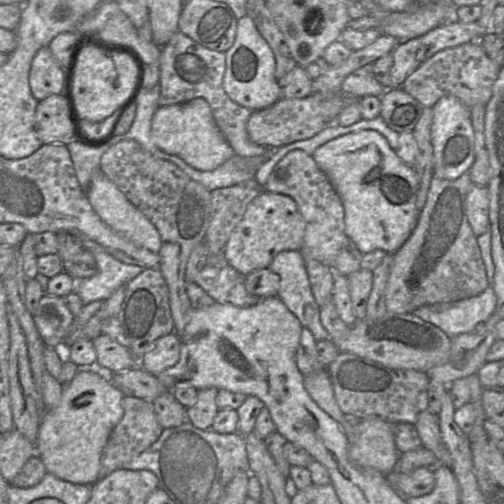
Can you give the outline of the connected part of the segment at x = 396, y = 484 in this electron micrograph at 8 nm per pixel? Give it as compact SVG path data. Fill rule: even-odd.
M420 467L409 474L396 469L386 477L389 483L406 498L429 494L435 486L433 467Z

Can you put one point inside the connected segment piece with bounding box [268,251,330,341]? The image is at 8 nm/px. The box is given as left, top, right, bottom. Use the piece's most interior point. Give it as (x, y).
(295, 291)

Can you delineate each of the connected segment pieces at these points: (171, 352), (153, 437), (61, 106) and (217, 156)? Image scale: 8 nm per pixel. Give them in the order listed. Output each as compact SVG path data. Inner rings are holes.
M172 332L155 341L152 347L140 359L140 368L156 376L174 366L180 358L180 340Z
M125 395L123 398L123 409L123 417L111 431L103 450L98 480L105 478L117 469L121 469L125 464L145 451L158 440L163 430L157 421L153 403Z
M60 94L39 101L35 113L35 129L42 144L65 144L73 140L67 104Z
M202 98L159 107L151 121L151 137L160 150L180 157L199 171L215 170L235 155L218 128L208 102Z

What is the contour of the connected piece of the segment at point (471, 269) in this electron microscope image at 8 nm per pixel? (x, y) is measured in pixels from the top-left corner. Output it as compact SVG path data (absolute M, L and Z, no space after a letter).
M469 173L455 180L444 180L433 175L425 206L409 239L395 252L385 289L387 313L411 313L417 308L441 303L453 303L475 297L490 283L477 238L466 215L466 196L473 185Z

